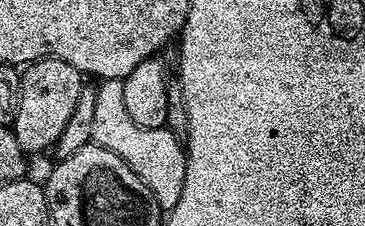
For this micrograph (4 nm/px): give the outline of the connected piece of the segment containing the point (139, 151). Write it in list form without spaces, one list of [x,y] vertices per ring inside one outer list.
[[[105,79],[96,87],[92,142],[117,153],[151,189],[161,210],[172,210],[182,193],[185,180],[187,152],[183,142],[166,127],[141,128],[129,117],[124,106],[122,79]]]

